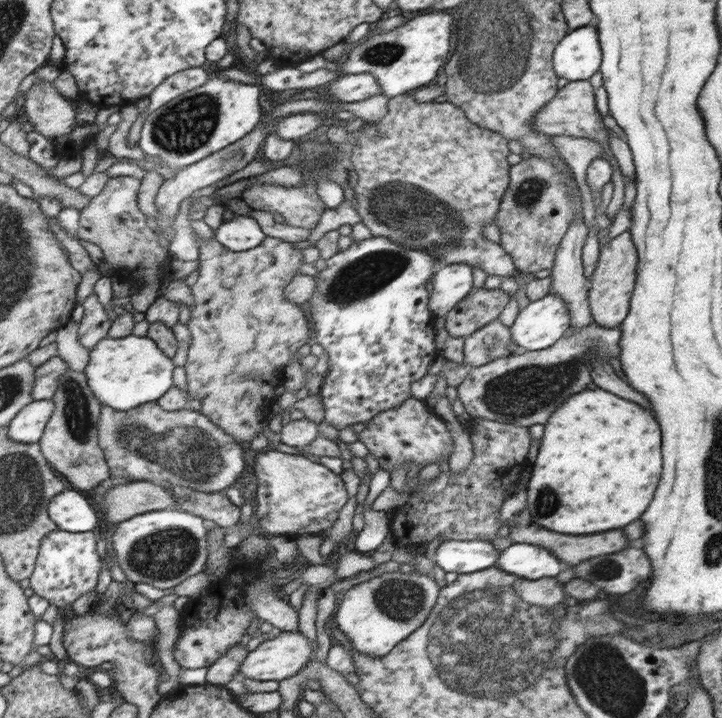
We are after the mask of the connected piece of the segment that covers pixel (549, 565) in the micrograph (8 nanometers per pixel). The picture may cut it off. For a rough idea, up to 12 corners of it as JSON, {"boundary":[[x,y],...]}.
{"boundary":[[513,544],[494,564],[525,580],[551,578],[561,561],[545,548]]}

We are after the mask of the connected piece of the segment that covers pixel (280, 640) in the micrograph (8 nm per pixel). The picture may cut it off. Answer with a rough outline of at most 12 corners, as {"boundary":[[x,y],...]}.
{"boundary":[[280,632],[248,654],[241,676],[279,682],[309,661],[301,632]]}

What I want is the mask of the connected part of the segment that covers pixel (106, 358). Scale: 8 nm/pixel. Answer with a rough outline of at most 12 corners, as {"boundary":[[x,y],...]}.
{"boundary":[[106,337],[88,384],[103,406],[129,411],[163,399],[176,364],[155,340]]}

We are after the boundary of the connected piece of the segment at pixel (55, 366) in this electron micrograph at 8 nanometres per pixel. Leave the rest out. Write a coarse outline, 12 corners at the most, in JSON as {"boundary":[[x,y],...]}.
{"boundary":[[60,356],[35,369],[33,400],[55,397],[69,364]]}

